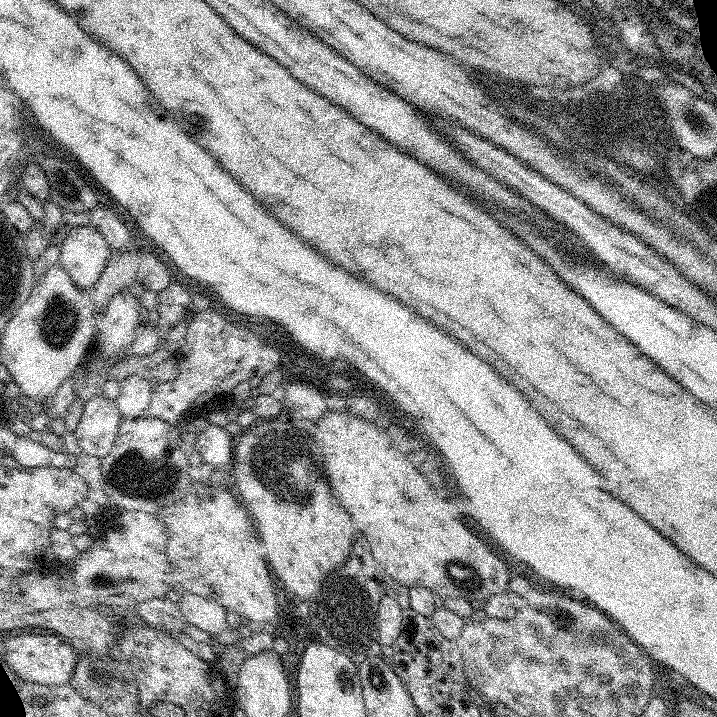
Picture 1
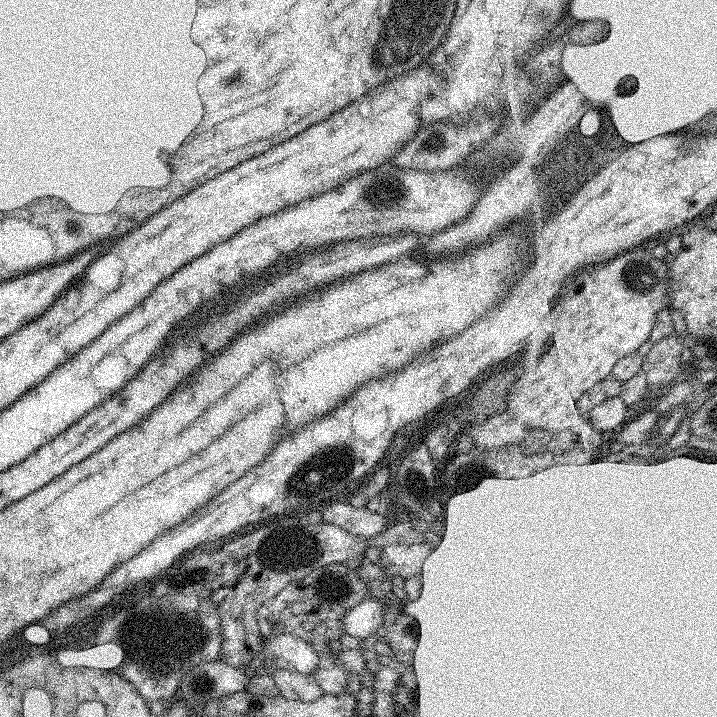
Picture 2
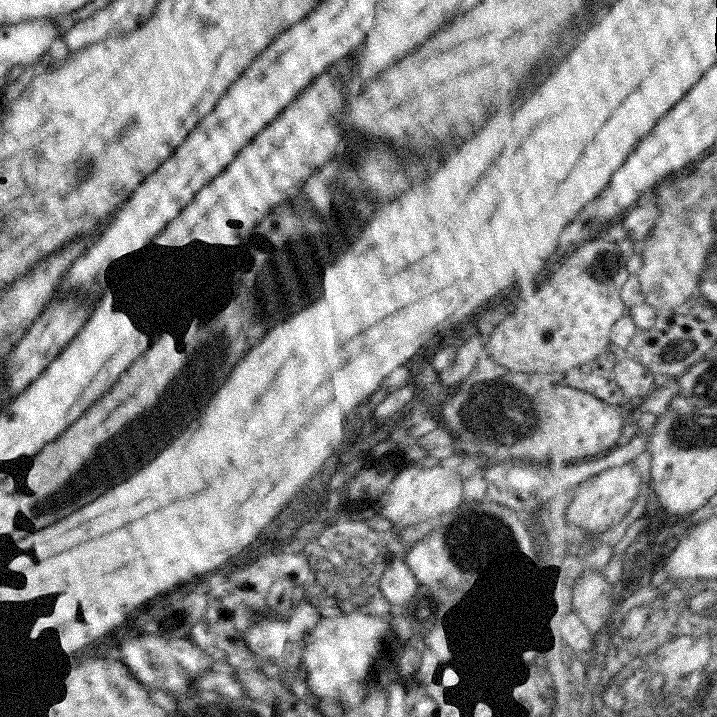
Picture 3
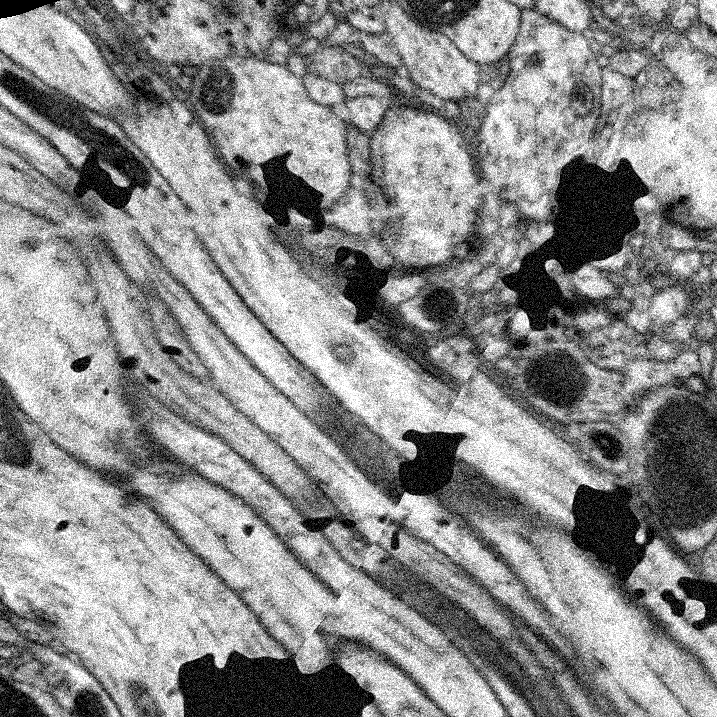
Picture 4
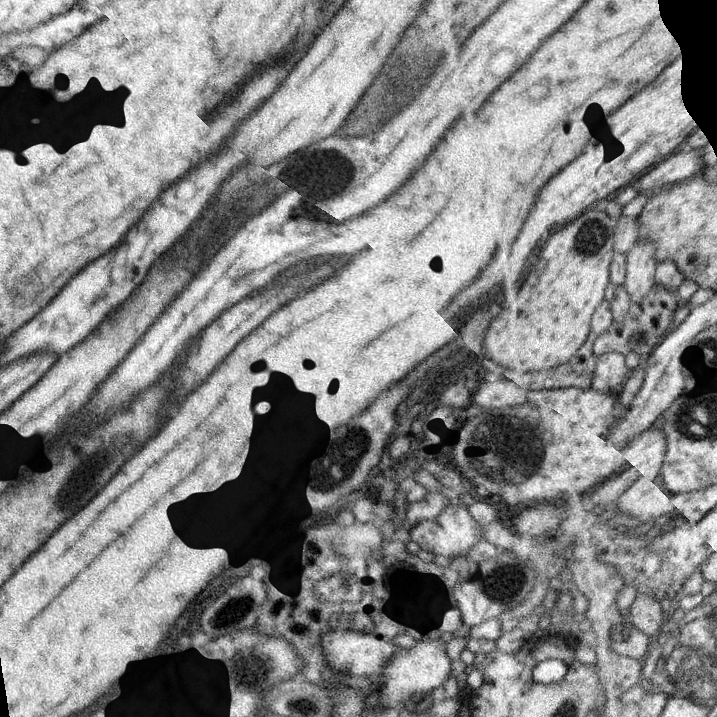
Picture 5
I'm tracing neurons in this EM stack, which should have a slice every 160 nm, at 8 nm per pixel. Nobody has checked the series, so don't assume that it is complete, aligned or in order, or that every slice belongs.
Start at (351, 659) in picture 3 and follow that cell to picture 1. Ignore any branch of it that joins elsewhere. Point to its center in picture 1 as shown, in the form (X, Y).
(46, 340)

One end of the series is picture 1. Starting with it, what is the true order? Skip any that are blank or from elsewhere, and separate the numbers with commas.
1, 3, 5, 2, 4

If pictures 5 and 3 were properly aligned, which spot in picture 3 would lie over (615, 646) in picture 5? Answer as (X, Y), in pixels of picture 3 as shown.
(568, 655)

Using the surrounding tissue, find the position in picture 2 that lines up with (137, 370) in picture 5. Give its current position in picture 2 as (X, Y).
(125, 343)

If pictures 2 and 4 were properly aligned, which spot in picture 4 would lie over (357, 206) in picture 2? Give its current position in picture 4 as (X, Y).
(179, 418)

